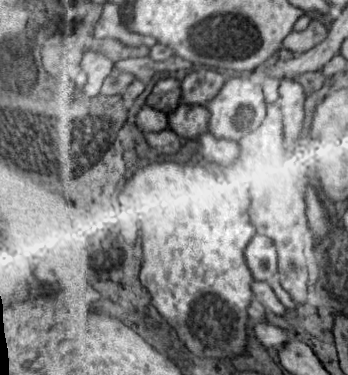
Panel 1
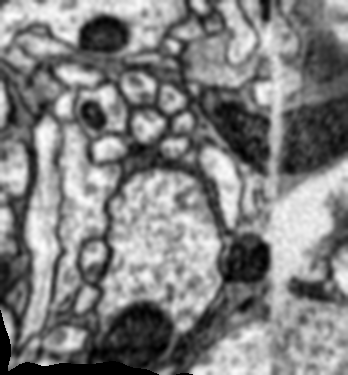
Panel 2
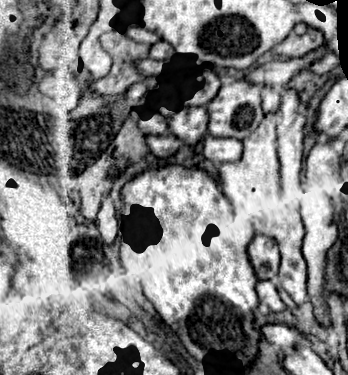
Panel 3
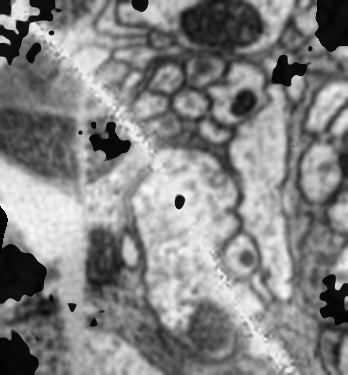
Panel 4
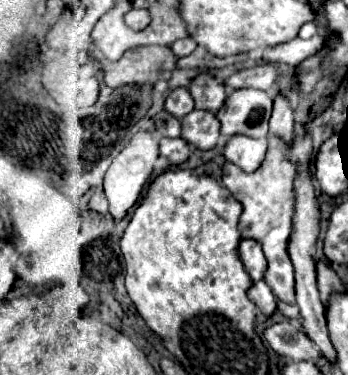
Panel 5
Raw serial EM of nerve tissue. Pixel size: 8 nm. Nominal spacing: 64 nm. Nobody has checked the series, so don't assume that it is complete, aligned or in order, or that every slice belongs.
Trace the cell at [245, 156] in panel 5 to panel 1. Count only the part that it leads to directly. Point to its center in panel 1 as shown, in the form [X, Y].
[214, 150]

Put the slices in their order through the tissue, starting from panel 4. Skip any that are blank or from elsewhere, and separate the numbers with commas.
4, 1, 3, 2, 5

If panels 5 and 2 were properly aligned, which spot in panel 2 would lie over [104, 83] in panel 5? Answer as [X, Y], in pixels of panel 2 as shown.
[243, 83]

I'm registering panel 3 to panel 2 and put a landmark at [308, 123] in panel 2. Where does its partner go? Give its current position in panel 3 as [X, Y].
[29, 126]

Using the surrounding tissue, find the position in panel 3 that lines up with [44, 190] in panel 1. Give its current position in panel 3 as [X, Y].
[43, 188]

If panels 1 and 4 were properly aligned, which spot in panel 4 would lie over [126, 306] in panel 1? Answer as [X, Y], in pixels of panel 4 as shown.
[124, 319]

